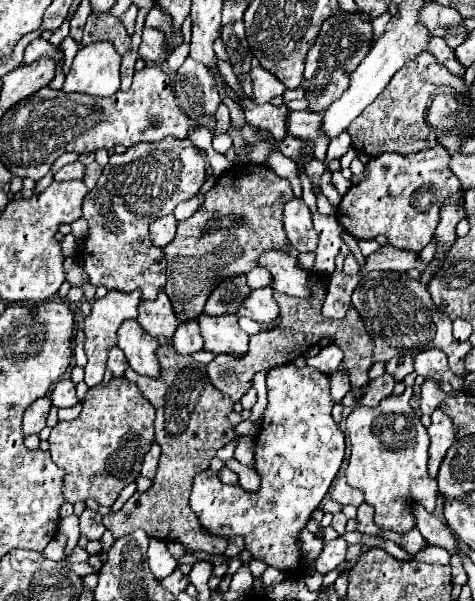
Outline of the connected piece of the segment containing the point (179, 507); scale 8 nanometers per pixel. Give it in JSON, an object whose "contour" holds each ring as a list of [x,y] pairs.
{"contour":[[[172,344],[160,346],[157,357],[162,365],[160,379],[134,375],[130,367],[126,371],[126,379],[136,383],[142,395],[156,409],[156,443],[162,447],[158,473],[146,493],[132,495],[122,511],[104,515],[102,523],[112,531],[114,539],[130,535],[136,529],[144,529],[150,539],[180,541],[190,553],[204,551],[210,555],[222,555],[228,547],[228,539],[216,539],[216,535],[208,535],[208,531],[200,527],[200,521],[188,505],[188,497],[194,475],[208,469],[216,451],[238,437],[232,423],[228,421],[228,413],[234,409],[234,401],[210,383],[204,365],[202,368],[197,363],[196,368],[194,358],[191,355],[178,355]]]}

